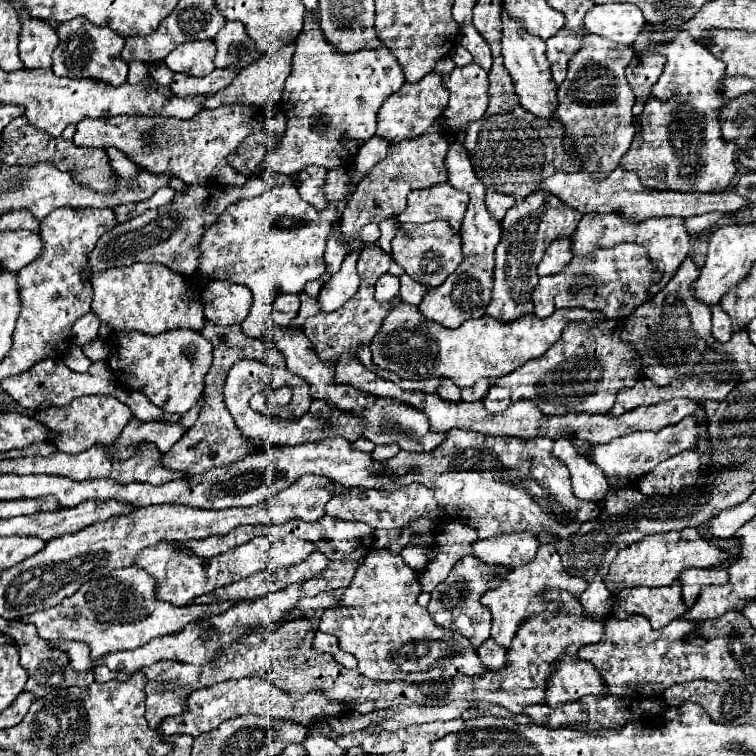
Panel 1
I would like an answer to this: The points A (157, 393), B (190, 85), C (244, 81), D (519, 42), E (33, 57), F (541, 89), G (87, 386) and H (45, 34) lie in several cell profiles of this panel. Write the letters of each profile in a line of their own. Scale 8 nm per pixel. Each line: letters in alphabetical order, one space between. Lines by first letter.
A
B
C
D F
E H
G

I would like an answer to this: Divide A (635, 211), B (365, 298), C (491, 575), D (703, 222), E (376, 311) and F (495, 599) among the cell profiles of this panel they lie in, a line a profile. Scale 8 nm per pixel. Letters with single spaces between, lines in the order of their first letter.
A
B E
C
D
F

